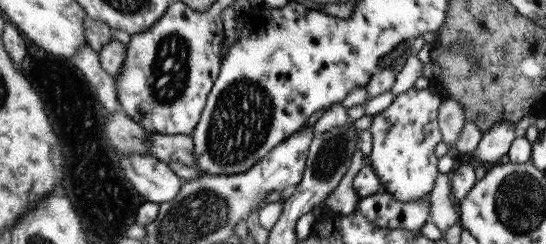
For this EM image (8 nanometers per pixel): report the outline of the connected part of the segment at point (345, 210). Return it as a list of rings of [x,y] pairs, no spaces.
[[[358,146],[355,147],[349,168],[339,181],[337,187],[323,200],[323,204],[340,217],[353,216],[355,207],[359,197],[355,193],[353,185],[353,177],[364,166],[362,164],[362,152]]]

